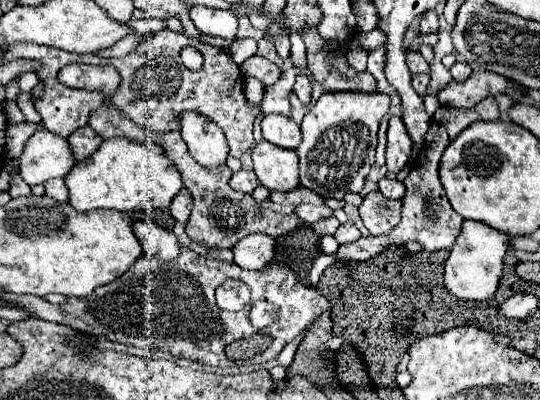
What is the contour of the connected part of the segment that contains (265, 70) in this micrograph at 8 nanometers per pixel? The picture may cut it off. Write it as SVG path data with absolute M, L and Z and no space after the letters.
M254 55L250 59L246 59L242 65L242 75L248 79L248 77L256 77L258 81L262 81L266 87L268 85L274 85L278 79L280 79L280 69L268 61L266 57L260 57L260 55Z

